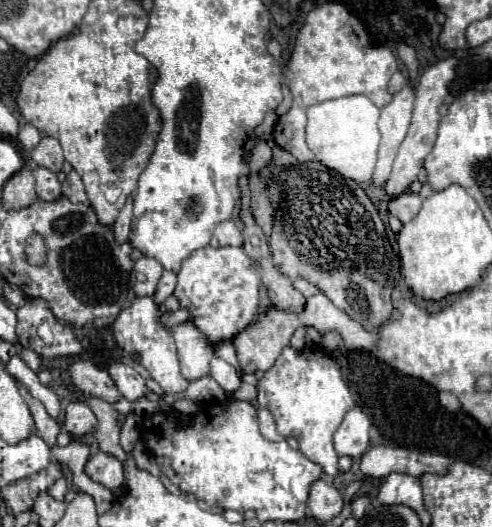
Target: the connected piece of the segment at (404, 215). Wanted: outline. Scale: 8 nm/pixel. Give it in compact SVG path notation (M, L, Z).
M405 192L405 194L399 194L397 198L389 200L389 214L397 216L403 224L409 222L417 214L419 208L421 208L421 196L413 194L413 192Z

